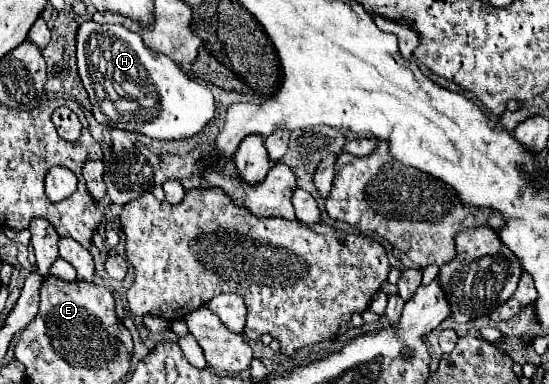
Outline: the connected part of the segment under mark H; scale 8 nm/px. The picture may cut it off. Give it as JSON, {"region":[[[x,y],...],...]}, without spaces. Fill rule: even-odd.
{"region":[[[84,21],[78,29],[76,57],[78,57],[80,79],[86,87],[90,103],[92,103],[92,113],[94,113],[96,121],[100,121],[108,127],[134,131],[134,133],[146,135],[150,139],[160,139],[160,141],[174,141],[174,139],[178,141],[178,139],[188,139],[188,137],[200,133],[216,113],[214,95],[208,87],[190,79],[166,55],[148,49],[144,45],[142,37],[138,37],[138,33],[132,33],[122,25],[110,25],[110,23],[100,25],[94,21]],[[118,87],[124,89],[124,93],[122,93],[124,97],[118,95]]]}

